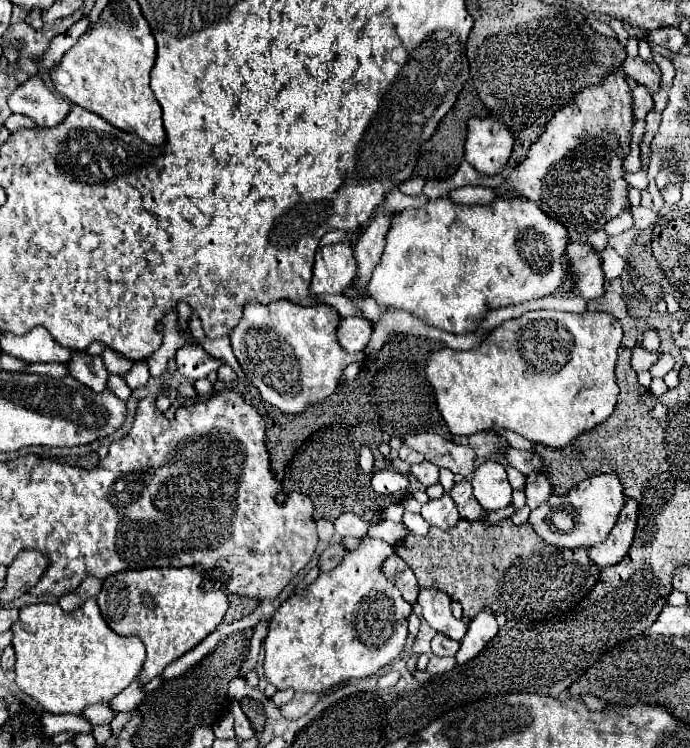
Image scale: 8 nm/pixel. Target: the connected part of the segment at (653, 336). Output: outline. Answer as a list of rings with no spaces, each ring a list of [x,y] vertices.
[[[650,329],[650,331],[644,333],[642,347],[648,349],[648,351],[658,351],[658,347],[660,347],[660,337],[658,337],[658,331],[656,331],[656,329]]]

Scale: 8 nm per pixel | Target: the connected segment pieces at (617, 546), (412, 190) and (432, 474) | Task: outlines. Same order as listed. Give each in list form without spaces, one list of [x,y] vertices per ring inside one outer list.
[[[628,499],[624,503],[624,509],[620,511],[618,523],[616,527],[610,531],[608,539],[596,547],[588,549],[590,559],[602,569],[602,567],[610,567],[616,561],[620,561],[634,539],[634,531],[636,531],[636,517],[638,517],[638,503],[634,499]]]
[[[410,177],[406,179],[402,185],[400,185],[400,191],[404,195],[410,195],[410,197],[416,197],[422,193],[422,187],[424,187],[424,179],[422,177]]]
[[[422,461],[412,467],[412,475],[422,483],[422,485],[434,485],[438,481],[438,467],[434,463]]]

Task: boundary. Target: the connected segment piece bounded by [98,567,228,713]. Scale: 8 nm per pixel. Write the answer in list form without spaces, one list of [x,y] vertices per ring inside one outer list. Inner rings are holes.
[[[152,567],[140,571],[120,571],[104,579],[98,595],[98,607],[112,631],[118,635],[138,635],[146,647],[144,667],[135,680],[109,703],[116,712],[138,708],[146,697],[138,683],[148,683],[160,675],[170,663],[194,649],[204,637],[208,637],[222,621],[228,599],[224,591],[206,591],[202,575],[196,569],[176,567]]]

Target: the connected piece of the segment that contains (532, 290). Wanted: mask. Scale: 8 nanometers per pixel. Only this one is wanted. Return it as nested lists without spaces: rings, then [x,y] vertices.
[[[446,197],[444,199],[434,199],[434,201],[428,201],[424,207],[402,211],[398,217],[392,219],[388,239],[386,239],[386,249],[382,253],[380,263],[376,265],[376,269],[372,273],[372,279],[368,283],[368,291],[384,307],[400,307],[404,311],[412,311],[416,317],[420,317],[426,323],[430,323],[434,327],[440,327],[448,333],[470,333],[470,331],[476,331],[480,321],[492,309],[524,303],[524,301],[530,301],[530,299],[540,299],[540,297],[546,297],[546,295],[554,293],[568,279],[570,265],[568,265],[568,259],[564,257],[568,243],[570,243],[570,235],[562,227],[562,223],[544,215],[544,211],[540,211],[540,207],[536,207],[536,203],[526,203],[524,199],[504,199],[504,197],[500,197],[500,199],[494,199],[492,203],[480,205],[480,207],[460,207],[460,205],[454,205]]]

